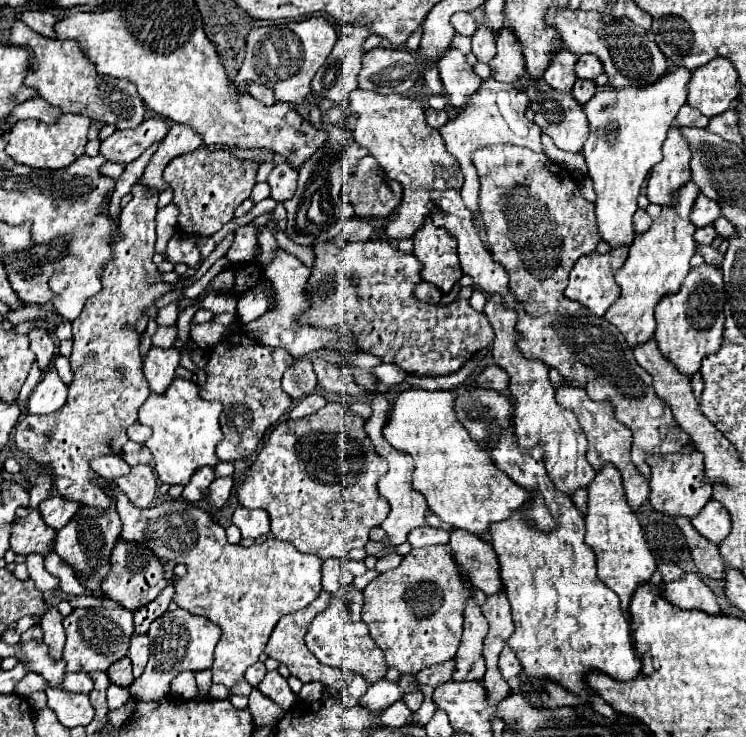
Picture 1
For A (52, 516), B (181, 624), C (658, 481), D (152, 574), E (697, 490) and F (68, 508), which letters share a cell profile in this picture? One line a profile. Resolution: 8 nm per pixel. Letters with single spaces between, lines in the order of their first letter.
A F
B
C E
D

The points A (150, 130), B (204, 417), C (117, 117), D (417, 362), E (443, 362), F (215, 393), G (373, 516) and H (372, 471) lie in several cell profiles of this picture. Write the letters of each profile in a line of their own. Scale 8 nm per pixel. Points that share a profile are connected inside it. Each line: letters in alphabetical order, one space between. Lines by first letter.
A
B
C
D E
F
G H

